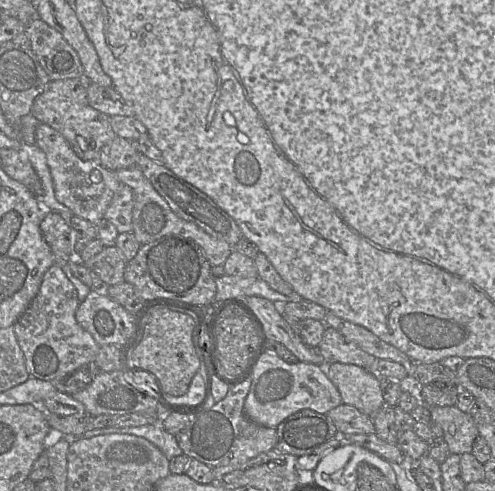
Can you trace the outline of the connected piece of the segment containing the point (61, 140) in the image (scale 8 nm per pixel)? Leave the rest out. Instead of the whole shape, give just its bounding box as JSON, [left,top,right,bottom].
[35,124,124,225]

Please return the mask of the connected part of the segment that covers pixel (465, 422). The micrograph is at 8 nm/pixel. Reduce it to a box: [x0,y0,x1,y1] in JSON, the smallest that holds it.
[429,406,479,454]

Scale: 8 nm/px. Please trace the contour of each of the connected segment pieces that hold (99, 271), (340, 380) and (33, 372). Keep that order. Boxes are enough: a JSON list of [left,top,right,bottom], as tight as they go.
[[83,246,126,286],[325,364,385,416],[13,263,100,381]]

